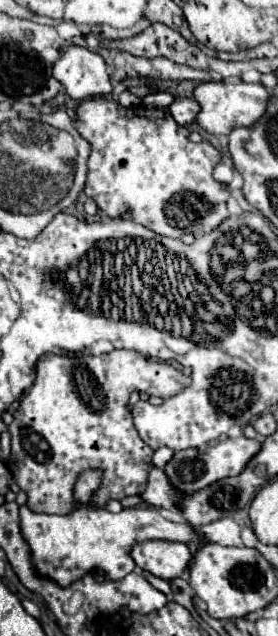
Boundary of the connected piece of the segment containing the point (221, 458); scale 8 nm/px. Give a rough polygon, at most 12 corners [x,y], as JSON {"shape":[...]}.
{"shape":[[223,439],[183,449],[165,467],[185,493],[239,475],[261,449],[257,439]]}

